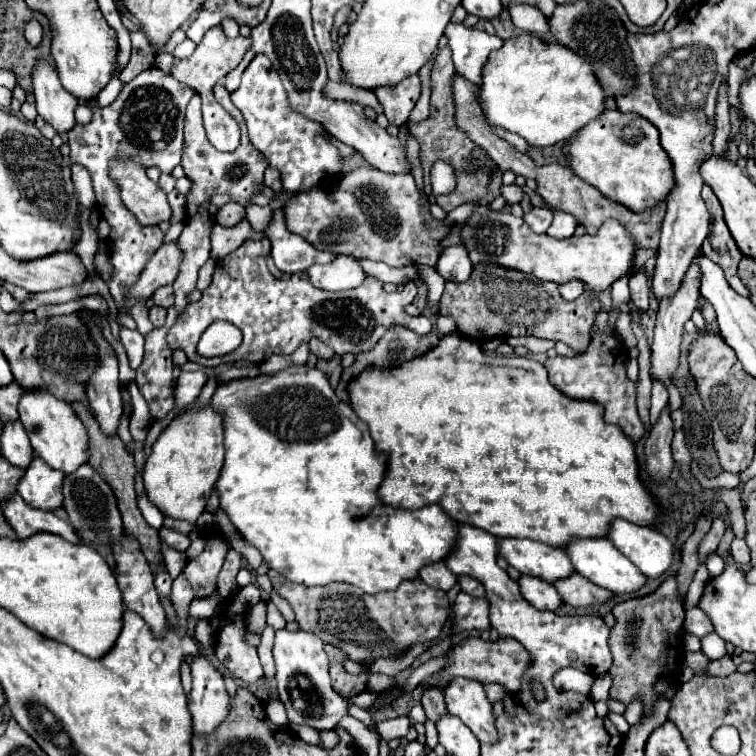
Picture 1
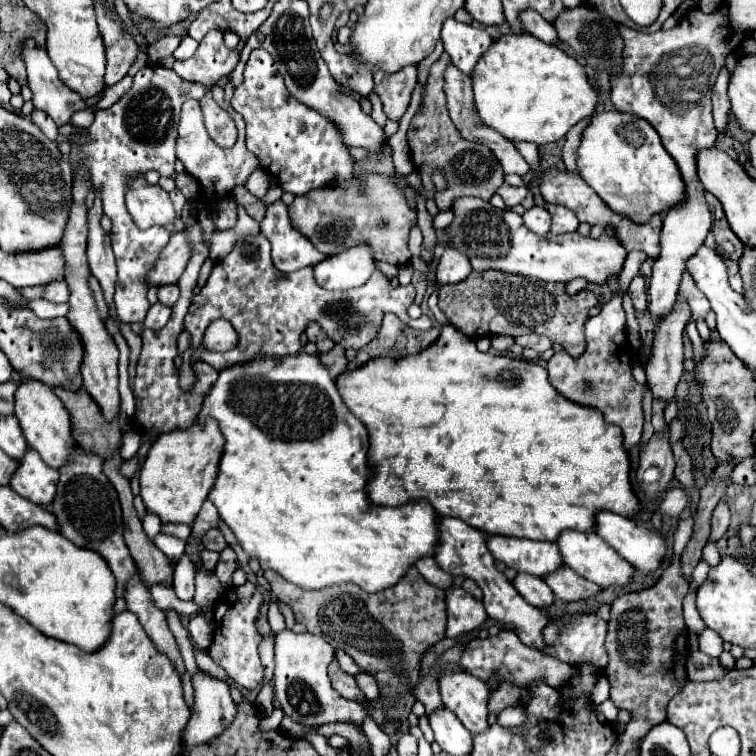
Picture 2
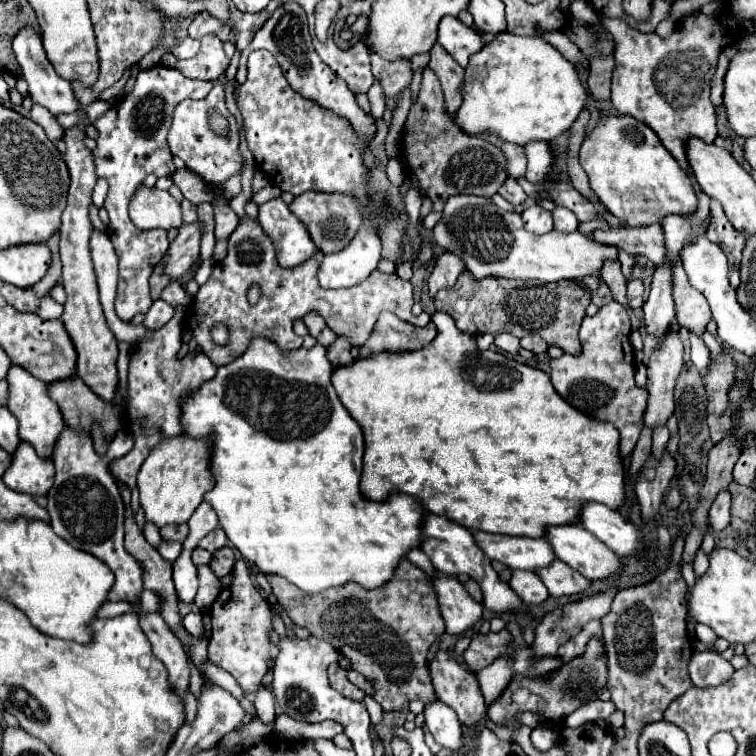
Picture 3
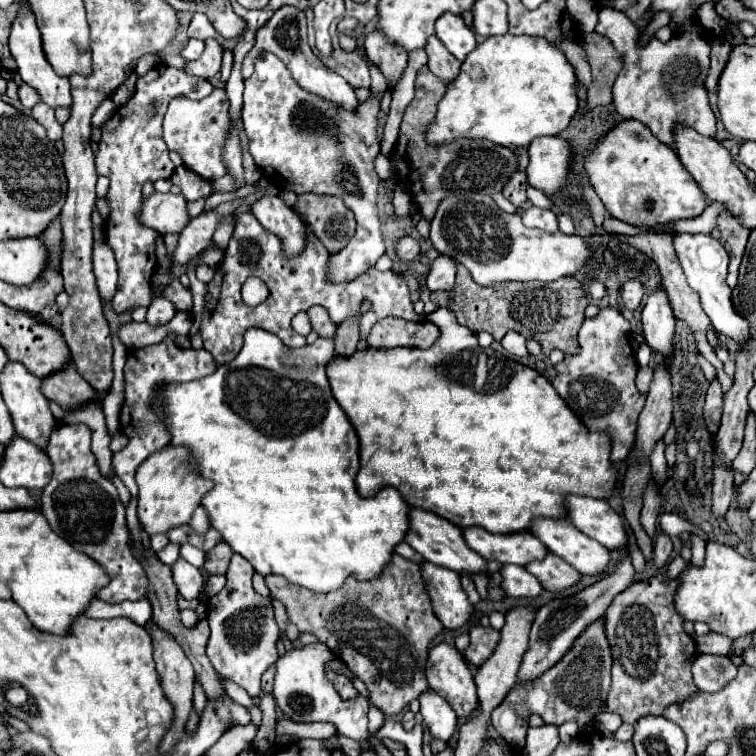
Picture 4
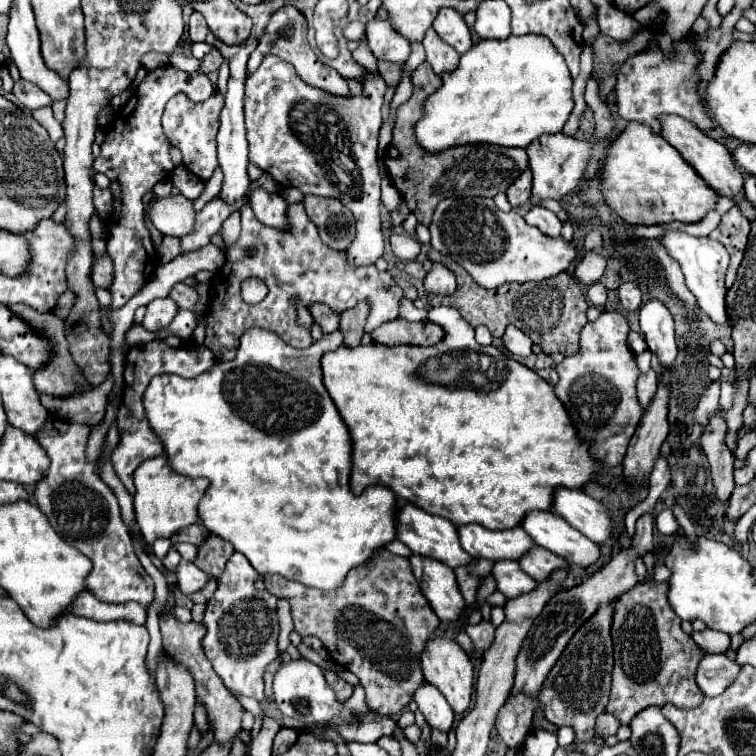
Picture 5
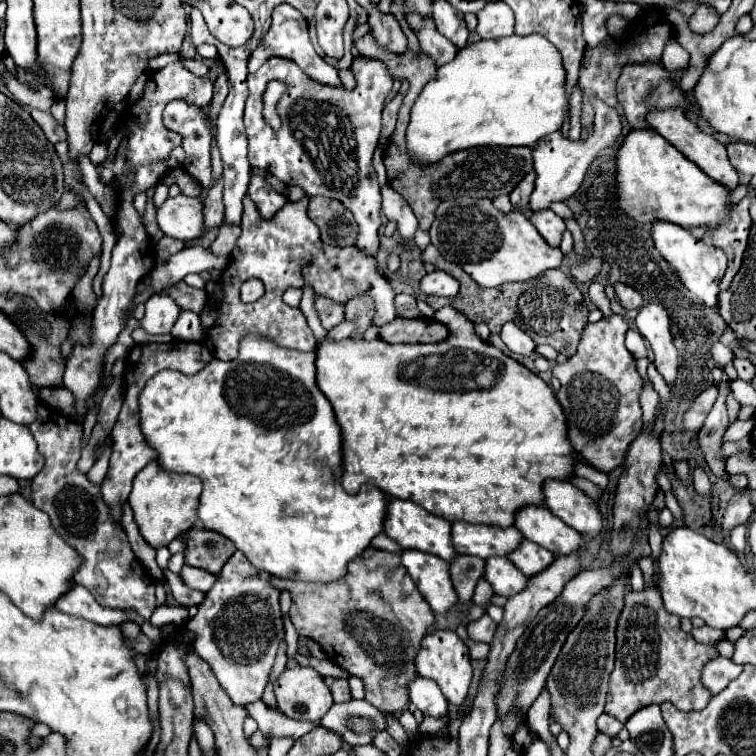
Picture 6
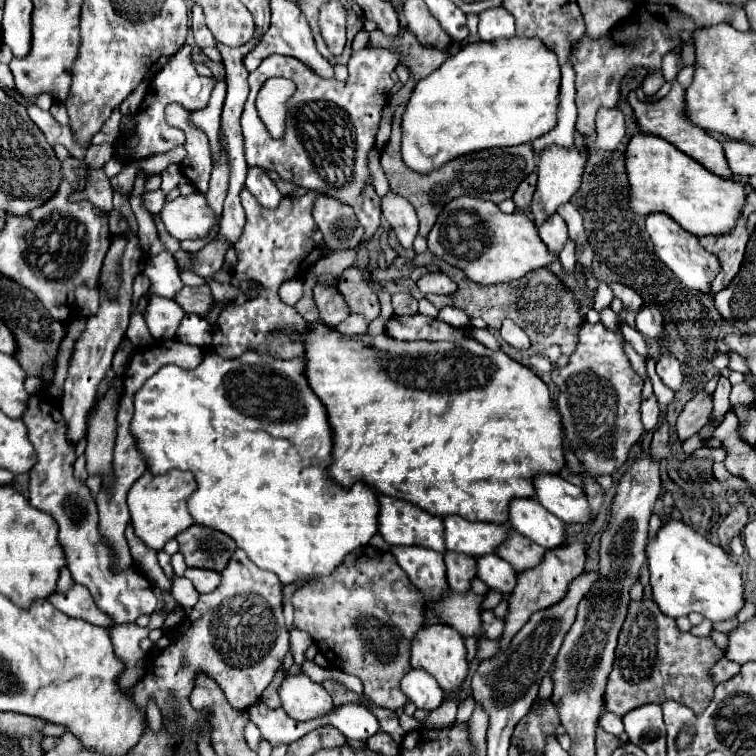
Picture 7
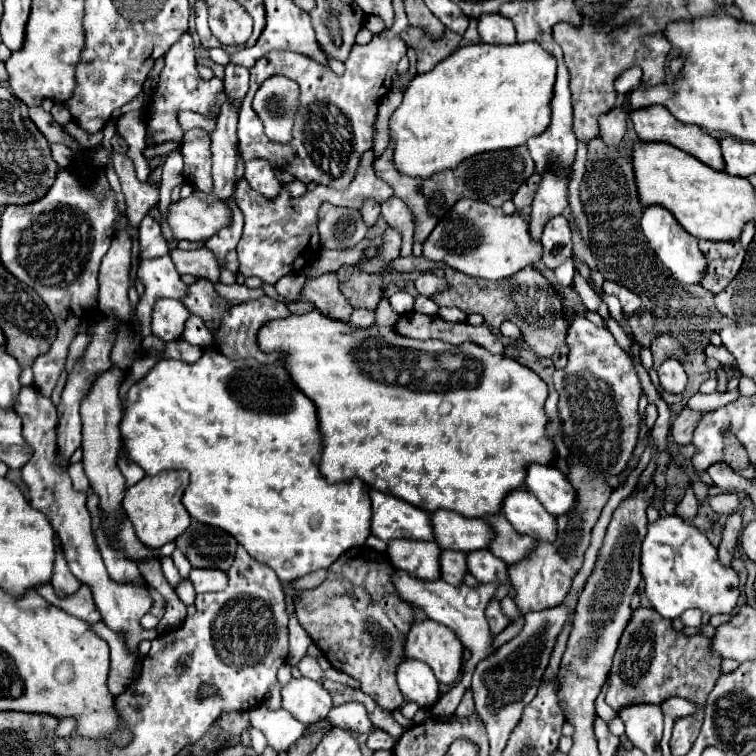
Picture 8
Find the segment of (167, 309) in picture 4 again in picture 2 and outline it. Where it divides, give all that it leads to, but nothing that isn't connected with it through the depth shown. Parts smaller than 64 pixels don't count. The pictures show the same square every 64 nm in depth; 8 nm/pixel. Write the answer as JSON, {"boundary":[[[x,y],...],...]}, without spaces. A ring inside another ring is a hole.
{"boundary":[[[156,302],[154,306],[150,306],[150,310],[148,310],[148,314],[146,314],[144,322],[142,322],[142,328],[160,330],[170,320],[170,314],[172,314],[172,308],[164,306],[162,302]]]}

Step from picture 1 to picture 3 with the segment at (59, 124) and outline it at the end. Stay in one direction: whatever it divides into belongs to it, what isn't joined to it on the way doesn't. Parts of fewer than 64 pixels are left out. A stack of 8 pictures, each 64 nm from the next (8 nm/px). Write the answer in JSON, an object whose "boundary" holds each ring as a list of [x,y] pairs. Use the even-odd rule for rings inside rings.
{"boundary":[[[22,26],[18,30],[18,34],[12,40],[12,50],[14,50],[14,56],[16,56],[18,64],[20,64],[20,68],[22,68],[22,76],[28,82],[28,90],[32,94],[32,100],[36,104],[48,108],[54,116],[56,114],[62,114],[62,112],[76,112],[76,110],[82,109],[87,113],[91,124],[94,125],[100,115],[112,108],[112,105],[102,100],[98,100],[86,107],[76,104],[76,98],[74,98],[74,92],[72,92],[70,82],[64,80],[64,78],[60,78],[54,72],[50,60],[46,58],[46,52],[44,52],[44,46],[42,46],[42,38],[40,38],[40,34],[32,26]]]}

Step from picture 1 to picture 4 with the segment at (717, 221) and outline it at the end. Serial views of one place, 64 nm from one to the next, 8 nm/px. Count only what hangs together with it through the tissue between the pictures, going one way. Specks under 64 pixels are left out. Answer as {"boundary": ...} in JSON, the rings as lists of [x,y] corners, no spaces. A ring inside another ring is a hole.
{"boundary":[[[728,214],[718,216],[716,228],[720,230],[720,242],[726,246],[728,254],[730,254],[730,268],[728,268],[728,280],[726,282],[730,288],[734,288],[736,280],[738,280],[738,266],[740,266],[750,230],[744,228],[736,216],[728,216]]]}

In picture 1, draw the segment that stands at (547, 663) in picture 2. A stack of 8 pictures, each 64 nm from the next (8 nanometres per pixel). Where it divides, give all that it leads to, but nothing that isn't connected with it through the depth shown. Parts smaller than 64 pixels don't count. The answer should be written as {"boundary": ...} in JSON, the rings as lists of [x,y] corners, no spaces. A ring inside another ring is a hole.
{"boundary":[[[468,638],[464,642],[460,642],[458,646],[454,646],[448,652],[448,666],[446,670],[442,670],[434,680],[430,680],[434,686],[444,688],[450,680],[464,676],[464,678],[472,678],[478,682],[496,682],[506,686],[508,690],[516,692],[522,686],[522,676],[524,672],[532,666],[532,658],[528,654],[528,650],[512,638],[498,638],[496,642],[492,640],[482,640],[482,638]],[[560,668],[554,674],[554,686],[558,690],[574,690],[574,692],[582,692],[582,694],[590,694],[594,676],[584,674],[576,668]]]}

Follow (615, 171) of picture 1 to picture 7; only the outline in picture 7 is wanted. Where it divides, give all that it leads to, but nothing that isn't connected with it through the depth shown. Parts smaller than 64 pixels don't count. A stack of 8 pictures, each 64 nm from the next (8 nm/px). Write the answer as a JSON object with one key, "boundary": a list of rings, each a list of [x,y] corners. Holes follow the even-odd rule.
{"boundary":[[[640,132],[628,144],[628,180],[632,184],[632,206],[636,206],[636,212],[642,216],[666,212],[684,230],[698,238],[730,234],[748,196],[744,182],[714,176],[666,140]]]}

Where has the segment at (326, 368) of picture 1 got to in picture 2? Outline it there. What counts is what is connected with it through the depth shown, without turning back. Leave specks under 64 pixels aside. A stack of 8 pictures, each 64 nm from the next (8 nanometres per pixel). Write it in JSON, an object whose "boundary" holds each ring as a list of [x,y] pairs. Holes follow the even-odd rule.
{"boundary":[[[334,344],[334,348],[330,352],[326,352],[326,354],[320,356],[322,362],[328,366],[332,378],[336,378],[338,374],[342,374],[348,368],[348,360],[346,360],[346,354],[344,352],[346,350],[340,344]]]}

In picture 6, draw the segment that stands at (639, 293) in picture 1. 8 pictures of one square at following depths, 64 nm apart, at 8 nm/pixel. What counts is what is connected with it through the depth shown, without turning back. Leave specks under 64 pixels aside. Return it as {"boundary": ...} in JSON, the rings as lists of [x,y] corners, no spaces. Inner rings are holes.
{"boundary":[[[616,284],[614,286],[616,290],[616,296],[620,300],[620,304],[626,308],[626,310],[638,310],[642,306],[642,296],[634,290],[634,288],[628,288],[624,284]]]}

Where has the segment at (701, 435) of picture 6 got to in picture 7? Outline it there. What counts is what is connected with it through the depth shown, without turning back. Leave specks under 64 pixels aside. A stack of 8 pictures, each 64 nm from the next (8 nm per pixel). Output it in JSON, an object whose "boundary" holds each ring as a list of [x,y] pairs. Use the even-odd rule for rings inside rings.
{"boundary":[[[720,376],[718,386],[716,386],[714,394],[712,394],[712,398],[714,398],[712,416],[724,416],[724,412],[728,412],[728,408],[730,408],[728,396],[730,396],[730,382],[728,382],[726,376]]]}

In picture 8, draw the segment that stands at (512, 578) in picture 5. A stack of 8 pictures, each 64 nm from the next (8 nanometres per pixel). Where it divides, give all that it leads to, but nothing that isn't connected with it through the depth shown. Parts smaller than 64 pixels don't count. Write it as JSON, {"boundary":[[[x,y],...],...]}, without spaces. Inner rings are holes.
{"boundary":[[[476,550],[466,554],[468,562],[468,572],[478,580],[478,582],[508,582],[508,564],[494,556],[488,550]]]}

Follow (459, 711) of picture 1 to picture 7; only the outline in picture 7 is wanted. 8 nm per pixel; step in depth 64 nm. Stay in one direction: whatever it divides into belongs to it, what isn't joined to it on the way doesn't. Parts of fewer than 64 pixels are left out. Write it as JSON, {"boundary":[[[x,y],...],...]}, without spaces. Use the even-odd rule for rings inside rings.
{"boundary":[[[430,624],[430,626],[422,626],[412,640],[412,648],[410,648],[410,664],[414,668],[424,668],[426,672],[430,672],[438,684],[444,690],[456,692],[468,672],[468,662],[466,662],[466,646],[464,646],[464,638],[460,634],[456,634],[452,628],[444,626],[444,624]]]}

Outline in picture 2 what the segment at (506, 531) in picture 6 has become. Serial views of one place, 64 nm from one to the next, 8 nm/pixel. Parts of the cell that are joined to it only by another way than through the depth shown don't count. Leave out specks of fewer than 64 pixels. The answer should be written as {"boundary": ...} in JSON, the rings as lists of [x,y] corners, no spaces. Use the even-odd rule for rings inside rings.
{"boundary":[[[486,536],[486,548],[490,554],[516,572],[528,572],[534,576],[546,576],[562,564],[562,556],[554,542],[538,542],[528,538]]]}

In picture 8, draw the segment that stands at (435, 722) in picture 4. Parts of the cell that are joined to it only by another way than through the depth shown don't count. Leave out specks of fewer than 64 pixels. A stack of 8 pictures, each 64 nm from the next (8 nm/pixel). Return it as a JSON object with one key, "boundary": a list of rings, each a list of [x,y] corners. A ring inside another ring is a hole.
{"boundary":[[[402,658],[402,662],[396,666],[396,678],[404,698],[420,704],[422,708],[432,706],[440,696],[434,672],[428,668],[428,664],[416,658]]]}

